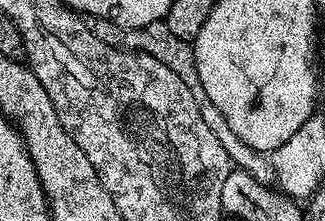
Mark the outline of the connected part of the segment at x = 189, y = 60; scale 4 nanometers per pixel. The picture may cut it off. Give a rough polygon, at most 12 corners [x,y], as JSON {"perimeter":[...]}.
{"perimeter":[[164,22],[127,28],[123,49],[148,54],[180,74],[231,165],[261,184],[269,159],[232,134],[200,86],[194,49]]}

